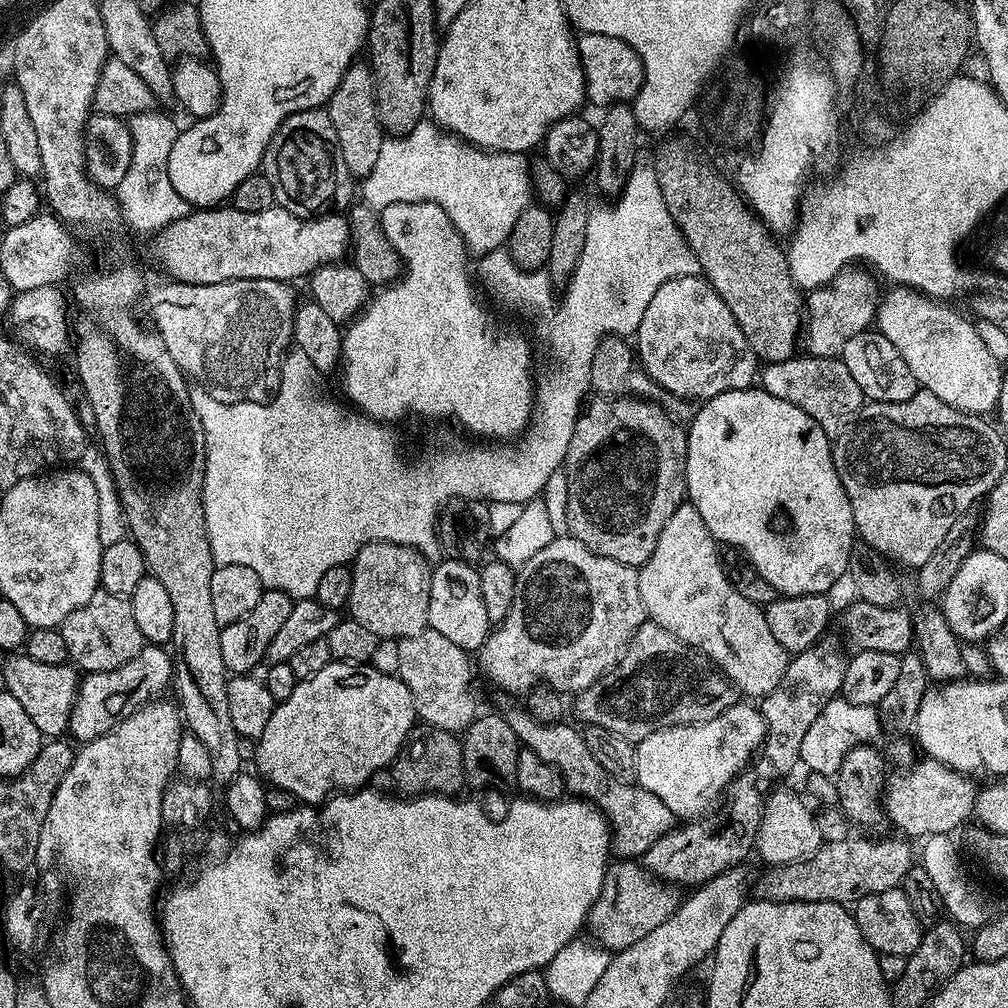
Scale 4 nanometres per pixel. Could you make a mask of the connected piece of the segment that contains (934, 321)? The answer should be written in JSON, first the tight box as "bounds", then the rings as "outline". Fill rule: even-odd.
{"bounds":[879,285,1004,410],"outline":[[[906,285],[893,287],[884,299],[884,308],[880,311],[879,327],[894,342],[898,342],[898,350],[918,366],[918,374],[922,374],[925,385],[937,388],[942,394],[949,396],[954,402],[973,410],[988,410],[991,404],[1000,400],[1004,392],[1004,372],[1002,361],[993,354],[981,331],[979,324],[969,311],[958,308],[957,303],[949,299],[940,299],[928,294],[919,287]]]}

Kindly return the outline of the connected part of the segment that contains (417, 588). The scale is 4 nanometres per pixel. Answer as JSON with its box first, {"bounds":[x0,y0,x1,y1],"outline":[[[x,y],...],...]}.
{"bounds":[347,542,438,638],"outline":[[[370,542],[354,561],[353,588],[347,609],[358,621],[379,638],[395,638],[418,634],[428,624],[430,594],[438,562],[428,549],[408,542]]]}

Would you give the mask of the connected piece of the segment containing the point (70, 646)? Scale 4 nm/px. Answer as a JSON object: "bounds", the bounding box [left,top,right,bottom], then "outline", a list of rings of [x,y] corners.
{"bounds":[54,586,138,676],"outline":[[[98,586],[92,589],[82,606],[56,622],[54,635],[62,649],[65,669],[77,676],[106,674],[108,670],[122,666],[126,658],[138,651],[130,626],[127,603]]]}

